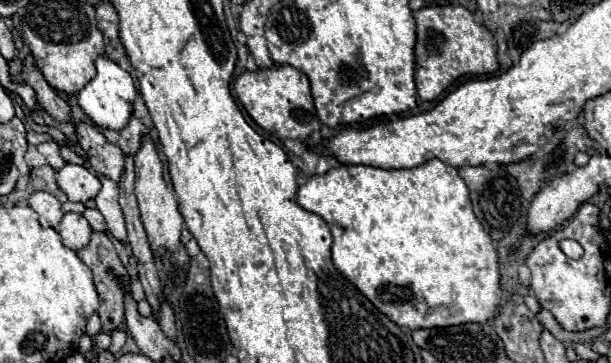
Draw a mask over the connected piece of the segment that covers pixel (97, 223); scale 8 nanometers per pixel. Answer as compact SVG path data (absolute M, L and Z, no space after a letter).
M86 208L86 210L84 210L84 218L90 222L92 230L106 230L106 222L104 222L102 214L100 214L96 208L94 208L94 210Z

